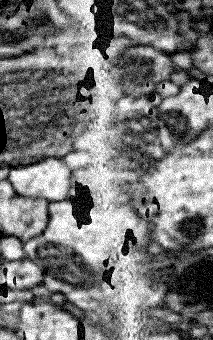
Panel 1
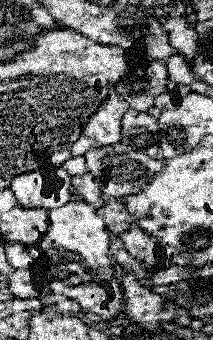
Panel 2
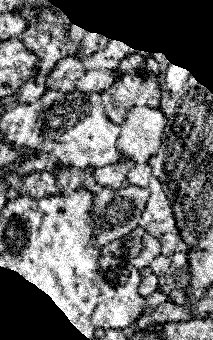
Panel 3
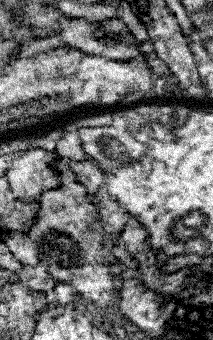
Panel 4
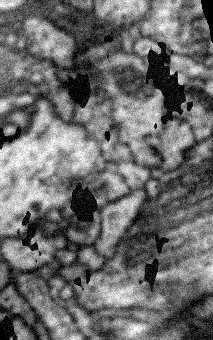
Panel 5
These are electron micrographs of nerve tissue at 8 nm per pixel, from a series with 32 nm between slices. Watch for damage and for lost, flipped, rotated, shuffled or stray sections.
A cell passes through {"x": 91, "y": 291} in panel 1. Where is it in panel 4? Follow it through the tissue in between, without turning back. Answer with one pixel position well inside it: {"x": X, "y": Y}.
{"x": 74, "y": 253}

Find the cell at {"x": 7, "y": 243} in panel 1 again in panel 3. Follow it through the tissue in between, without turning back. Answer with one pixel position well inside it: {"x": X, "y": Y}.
{"x": 92, "y": 81}

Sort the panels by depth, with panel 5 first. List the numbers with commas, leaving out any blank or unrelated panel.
5, 4, 3, 2, 1

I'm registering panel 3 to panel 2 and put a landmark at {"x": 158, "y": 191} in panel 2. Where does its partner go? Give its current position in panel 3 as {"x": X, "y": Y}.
{"x": 77, "y": 231}

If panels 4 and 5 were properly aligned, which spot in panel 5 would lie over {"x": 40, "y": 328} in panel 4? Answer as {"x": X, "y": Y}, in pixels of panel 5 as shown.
{"x": 145, "y": 5}

